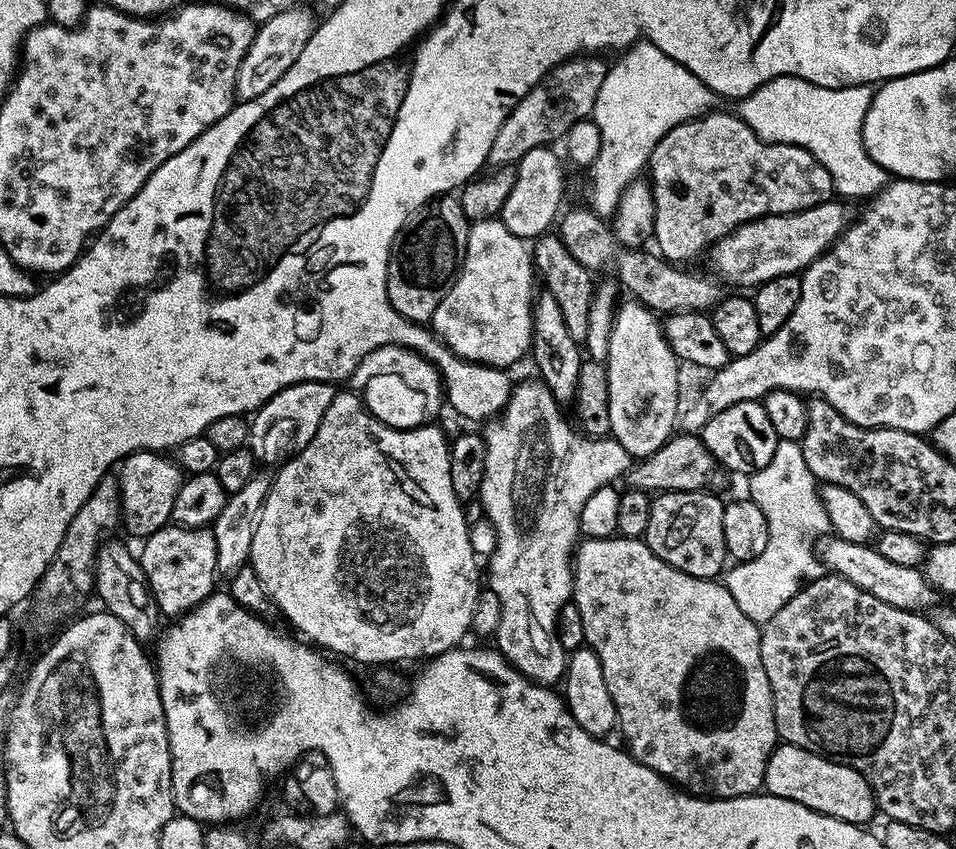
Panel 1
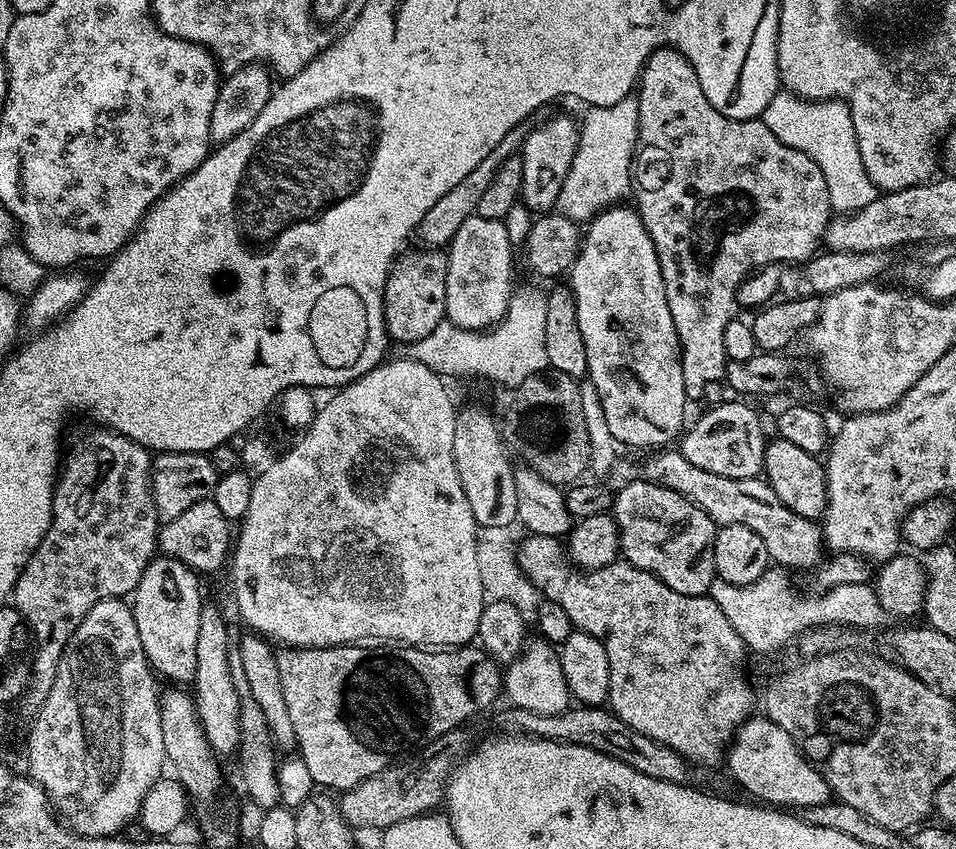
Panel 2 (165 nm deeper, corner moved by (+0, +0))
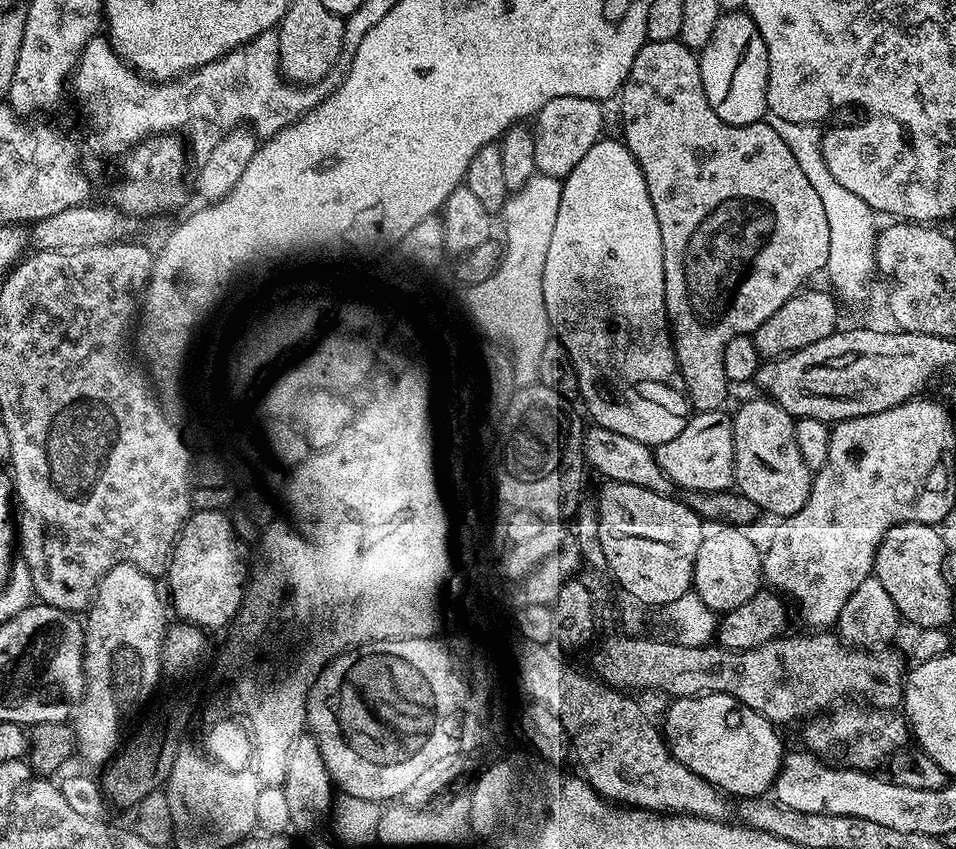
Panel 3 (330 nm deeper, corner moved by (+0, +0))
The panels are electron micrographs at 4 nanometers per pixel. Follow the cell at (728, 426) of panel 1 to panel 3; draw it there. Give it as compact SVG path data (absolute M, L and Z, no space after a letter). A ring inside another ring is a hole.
M727 411L696 412L688 424L670 442L655 449L656 460L678 488L694 492L726 492L736 478L736 454L732 416Z

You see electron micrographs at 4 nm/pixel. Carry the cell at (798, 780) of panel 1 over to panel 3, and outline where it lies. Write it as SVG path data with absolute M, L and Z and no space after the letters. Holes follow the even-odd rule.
M726 694L682 696L669 704L662 732L678 762L732 798L764 796L775 784L786 747L771 720Z

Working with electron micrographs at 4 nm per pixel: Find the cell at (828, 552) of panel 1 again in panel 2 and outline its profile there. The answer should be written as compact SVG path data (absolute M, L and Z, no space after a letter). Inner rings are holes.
M656 450L645 455L648 457L644 460L643 479L661 484L682 494L690 502L694 502L699 508L706 510L706 514L718 526L726 524L750 526L750 530L754 530L754 534L758 534L758 538L762 538L762 542L766 542L768 559L773 565L785 570L793 570L792 568L812 570L825 559L826 545L821 525L815 520L802 518L802 514L794 514L794 510L790 510L790 506L786 506L782 502L782 498L778 498L778 494L774 494L774 490L769 486L767 480L763 478L722 478L722 474L710 474L710 470L698 470L698 466L694 466L694 462L690 462L690 458L686 458L683 452L668 451L672 450Z

